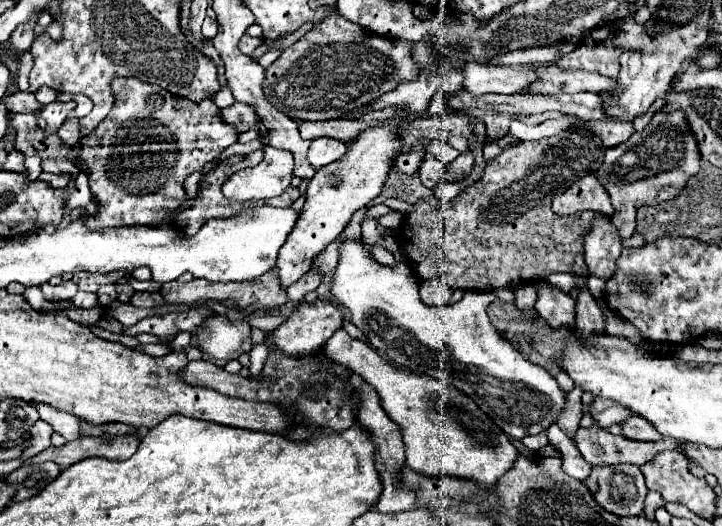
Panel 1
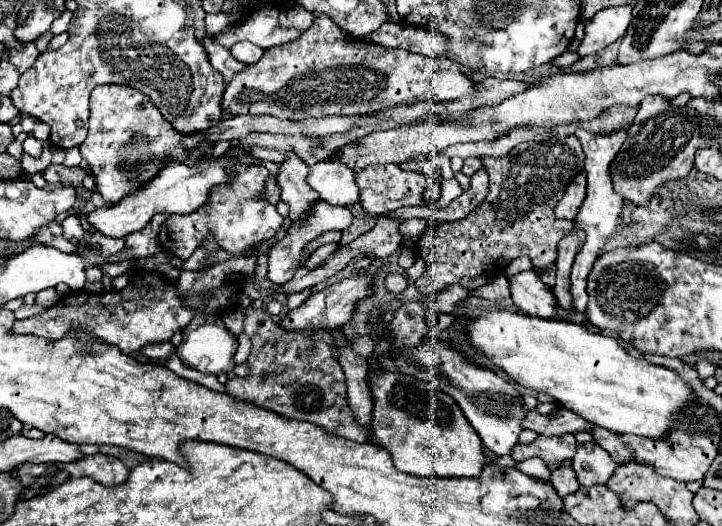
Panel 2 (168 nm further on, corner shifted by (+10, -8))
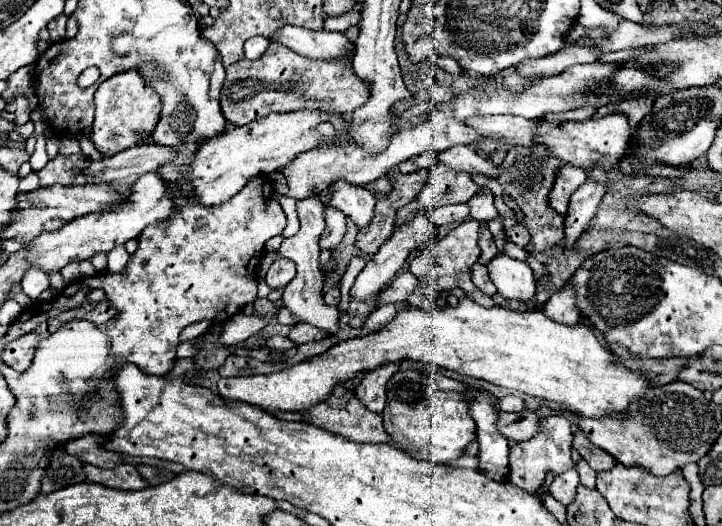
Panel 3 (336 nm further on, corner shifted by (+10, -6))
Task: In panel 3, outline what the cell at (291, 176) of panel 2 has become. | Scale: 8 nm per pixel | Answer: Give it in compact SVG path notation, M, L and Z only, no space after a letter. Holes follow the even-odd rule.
M311 196L307 200L297 202L301 230L295 236L285 238L279 248L279 254L283 258L289 258L291 262L295 262L295 266L297 266L297 276L283 290L283 302L297 318L301 318L301 322L313 324L319 330L335 334L339 330L339 310L333 306L325 306L325 302L323 302L323 272L319 266L319 244L317 242L319 242L321 232L325 230L323 210L325 210L325 206L321 204L319 196Z

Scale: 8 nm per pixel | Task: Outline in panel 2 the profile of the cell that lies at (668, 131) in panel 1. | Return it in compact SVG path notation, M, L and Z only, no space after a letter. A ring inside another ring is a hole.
M645 98L645 102L641 102L639 112L629 126L627 140L611 164L613 188L617 194L621 194L621 198L635 206L647 206L649 198L653 198L653 192L657 192L659 186L689 174L693 168L695 150L705 146L699 136L701 128L693 116L695 112L691 108L673 108L661 98Z

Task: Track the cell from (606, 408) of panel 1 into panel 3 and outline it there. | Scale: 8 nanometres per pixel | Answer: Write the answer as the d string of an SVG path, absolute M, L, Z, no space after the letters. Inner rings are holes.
M523 410L523 412L515 412L515 414L507 414L507 412L499 412L497 418L497 426L501 428L501 434L509 440L509 442L521 442L521 440L529 440L531 436L537 434L537 422L541 418L535 412Z

